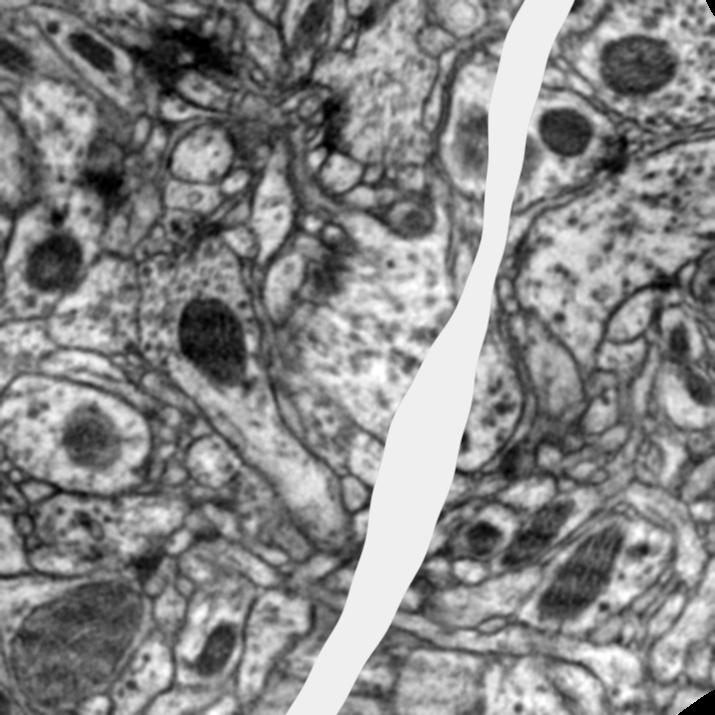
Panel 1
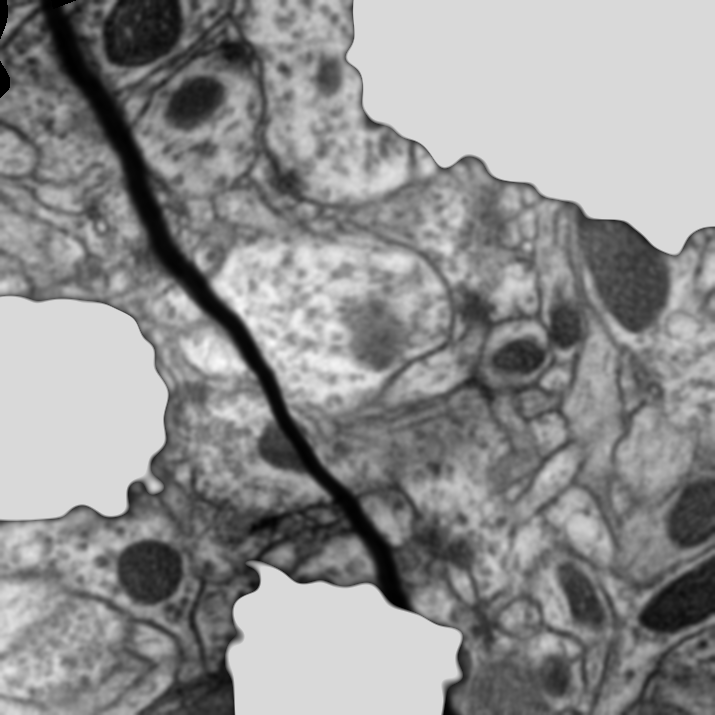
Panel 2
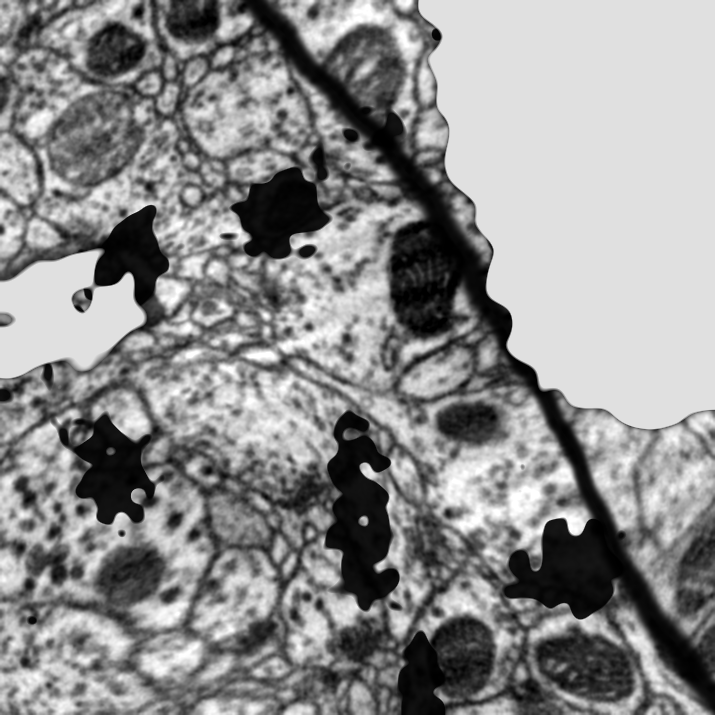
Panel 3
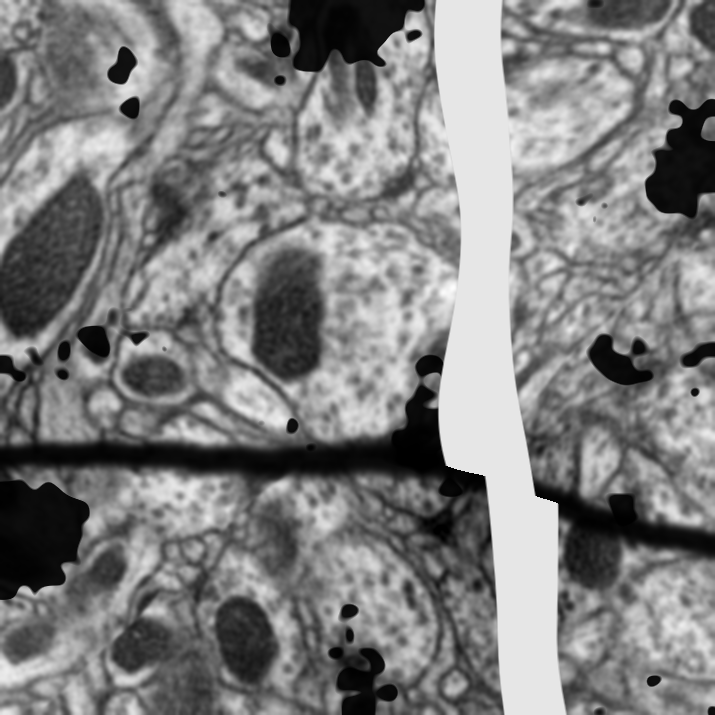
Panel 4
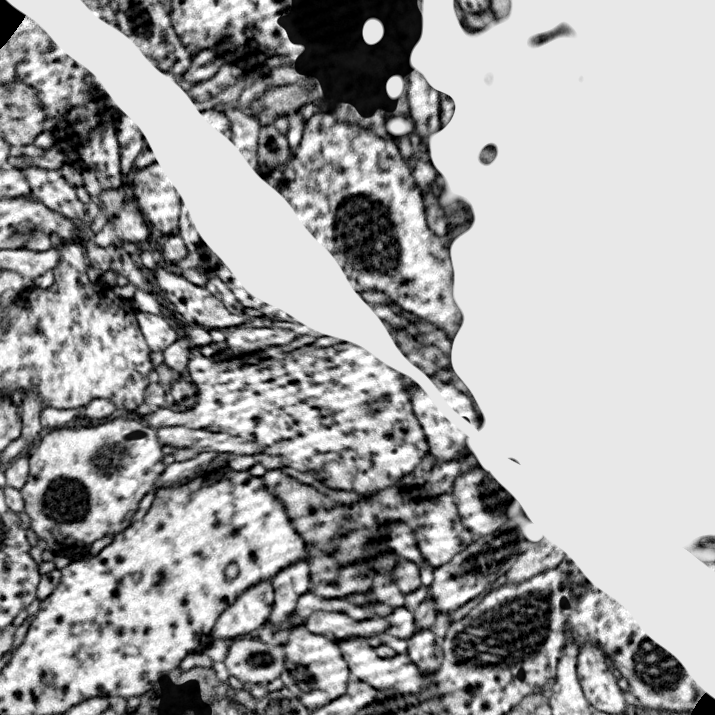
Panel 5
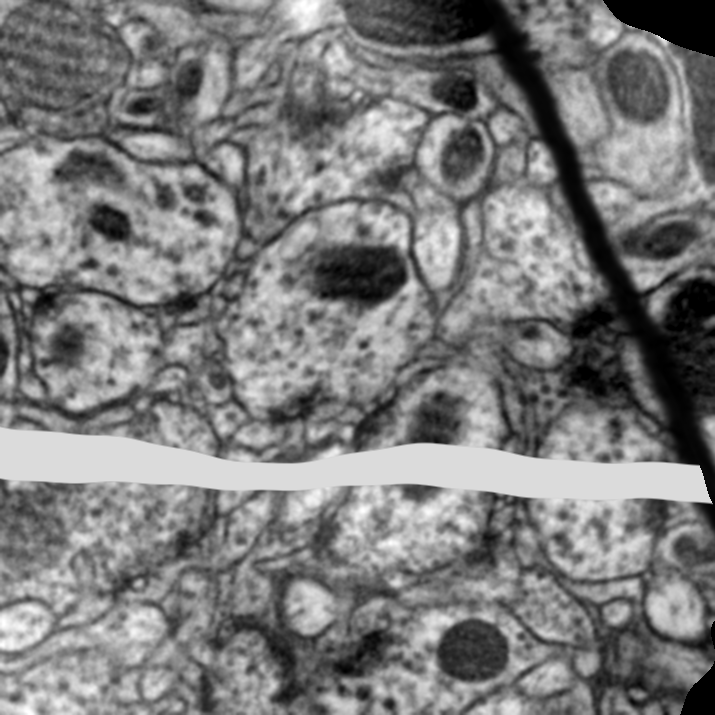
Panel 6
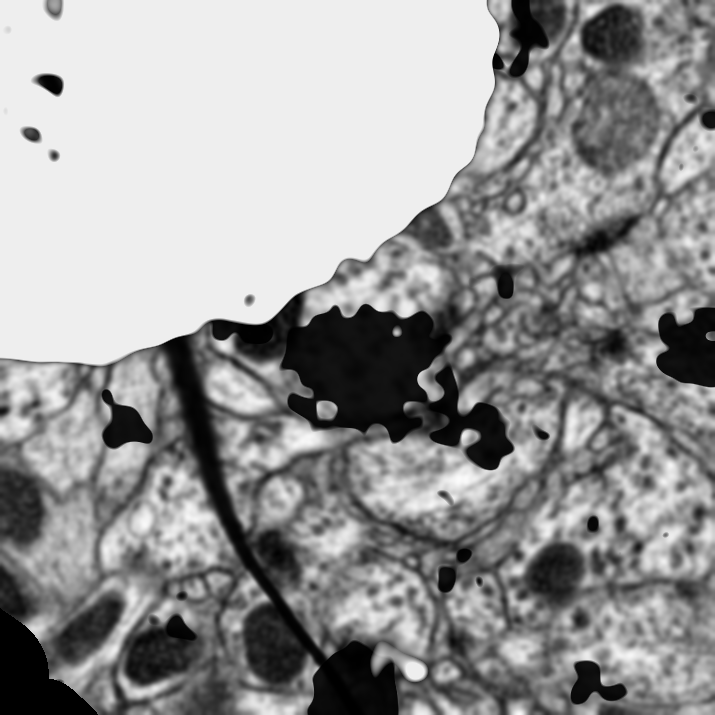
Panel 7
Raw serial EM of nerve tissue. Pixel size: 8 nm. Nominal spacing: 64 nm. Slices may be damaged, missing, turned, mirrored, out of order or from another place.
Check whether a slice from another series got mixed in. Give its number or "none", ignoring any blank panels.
none

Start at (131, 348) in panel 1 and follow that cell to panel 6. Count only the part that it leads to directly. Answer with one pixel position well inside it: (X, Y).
(492, 574)

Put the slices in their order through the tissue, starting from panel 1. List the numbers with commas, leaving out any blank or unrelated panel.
1, 5, 2, 6, 4, 7, 3

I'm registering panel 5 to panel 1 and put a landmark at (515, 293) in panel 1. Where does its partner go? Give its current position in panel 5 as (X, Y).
(244, 471)

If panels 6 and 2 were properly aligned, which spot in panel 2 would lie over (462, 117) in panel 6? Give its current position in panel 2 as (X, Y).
(547, 345)

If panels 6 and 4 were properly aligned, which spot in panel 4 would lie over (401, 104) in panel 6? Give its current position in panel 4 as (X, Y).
(132, 290)

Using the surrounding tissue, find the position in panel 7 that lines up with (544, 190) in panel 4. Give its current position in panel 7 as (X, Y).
(476, 196)

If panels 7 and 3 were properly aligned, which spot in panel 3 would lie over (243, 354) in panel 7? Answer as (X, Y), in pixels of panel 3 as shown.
(442, 336)

